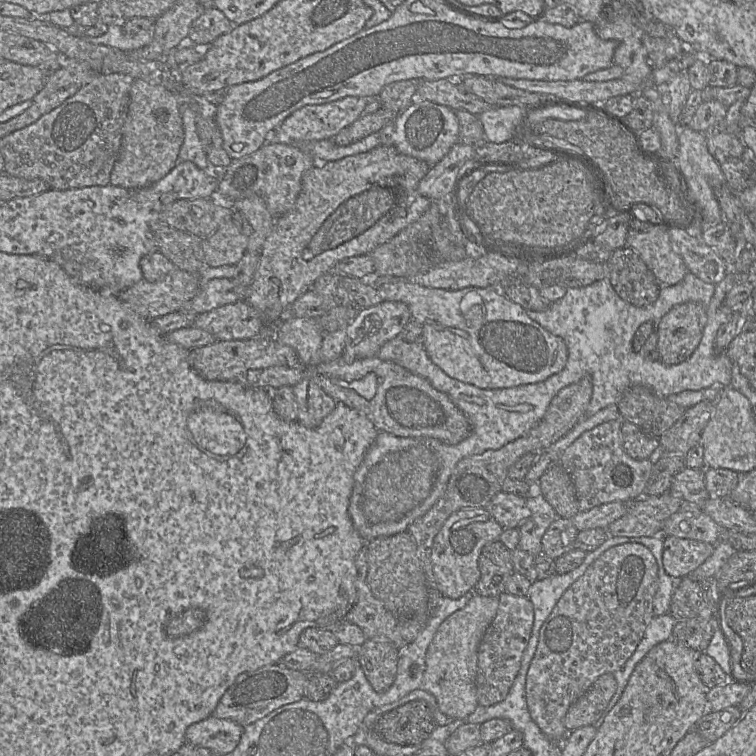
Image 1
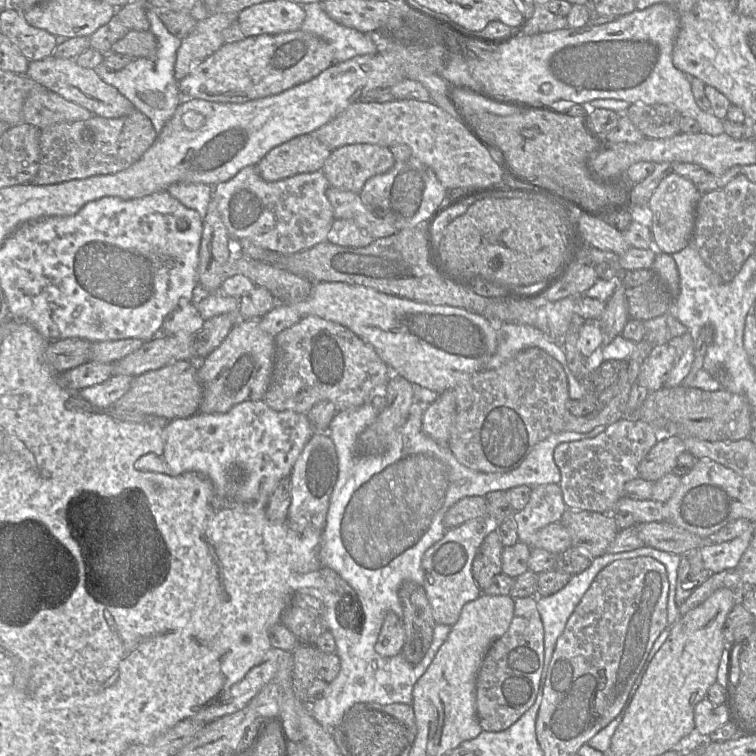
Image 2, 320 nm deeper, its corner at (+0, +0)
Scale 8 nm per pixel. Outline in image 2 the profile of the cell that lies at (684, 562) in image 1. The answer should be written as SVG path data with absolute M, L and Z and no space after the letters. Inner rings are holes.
M749 527L742 535L731 541L701 547L700 553L705 568L712 574L736 568L754 532L755 527Z

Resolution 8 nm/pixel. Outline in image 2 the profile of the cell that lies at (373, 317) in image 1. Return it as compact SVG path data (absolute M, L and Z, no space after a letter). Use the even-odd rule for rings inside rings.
M264 400L243 401L226 413L197 412L169 421L163 430L163 453L143 455L136 468L170 476L196 473L208 479L222 497L266 506L277 485L290 477L312 434L306 413L276 411Z

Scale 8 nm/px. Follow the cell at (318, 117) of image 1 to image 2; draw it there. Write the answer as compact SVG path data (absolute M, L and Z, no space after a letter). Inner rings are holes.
M308 133L271 149L256 168L264 181L275 182L321 170L331 153L313 134Z

